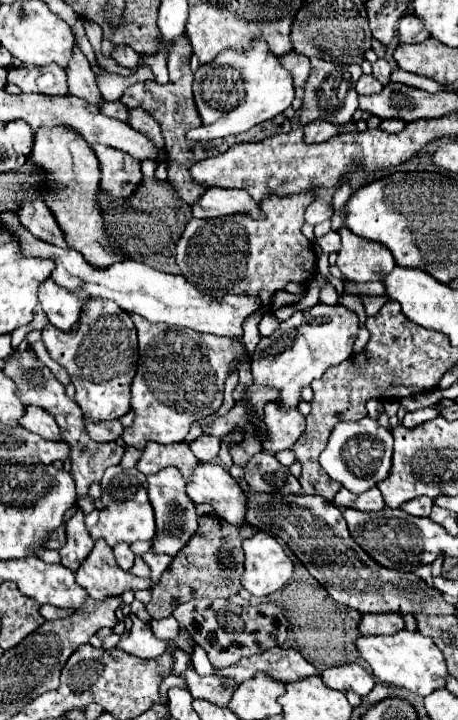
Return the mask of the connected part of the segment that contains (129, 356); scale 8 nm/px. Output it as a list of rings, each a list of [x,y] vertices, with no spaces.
[[[92,301],[82,313],[76,333],[64,333],[54,325],[46,325],[42,341],[48,355],[68,371],[76,387],[76,403],[86,419],[120,419],[130,411],[130,383],[136,373],[138,339],[130,315],[118,309],[114,301]]]

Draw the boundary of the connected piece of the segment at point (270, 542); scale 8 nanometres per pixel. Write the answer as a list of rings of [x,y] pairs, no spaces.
[[[258,531],[252,539],[244,541],[244,575],[242,575],[242,585],[248,593],[256,595],[256,597],[266,597],[278,589],[282,589],[288,579],[294,575],[294,563],[292,559],[286,555],[284,547],[276,541],[274,535],[270,535],[268,531]]]

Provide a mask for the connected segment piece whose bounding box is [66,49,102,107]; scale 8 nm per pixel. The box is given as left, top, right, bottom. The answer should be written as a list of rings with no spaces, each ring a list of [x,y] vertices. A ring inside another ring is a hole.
[[[78,49],[78,53],[74,53],[74,61],[70,61],[70,69],[66,73],[68,73],[68,93],[70,95],[82,97],[96,107],[102,105],[102,93],[96,85],[90,63],[80,53],[80,49]]]

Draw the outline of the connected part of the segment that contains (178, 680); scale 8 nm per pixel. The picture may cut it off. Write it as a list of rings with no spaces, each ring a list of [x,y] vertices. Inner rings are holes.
[[[170,675],[163,680],[160,685],[160,693],[163,697],[167,696],[167,690],[171,687],[180,687],[184,688],[187,687],[185,681],[181,677],[177,677],[175,675]]]

